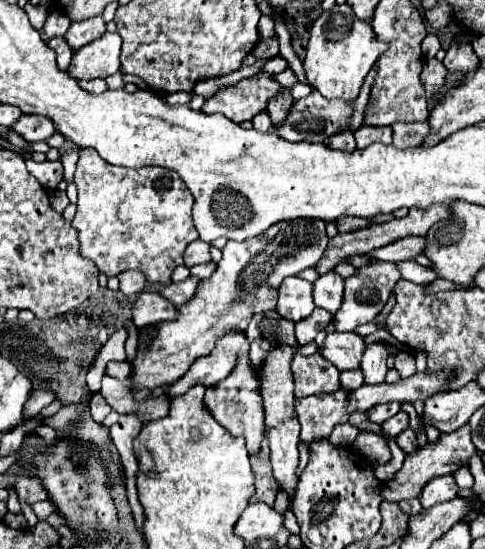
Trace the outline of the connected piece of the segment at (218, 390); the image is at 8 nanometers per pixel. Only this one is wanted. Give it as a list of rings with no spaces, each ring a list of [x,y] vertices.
[[[240,353],[232,373],[222,383],[206,389],[204,405],[212,413],[212,417],[224,429],[228,429],[232,436],[241,436],[246,439],[246,449],[250,455],[258,453],[260,441],[264,437],[264,407],[262,407],[262,395],[260,395],[260,381],[258,381],[256,371],[250,365],[248,355]]]

